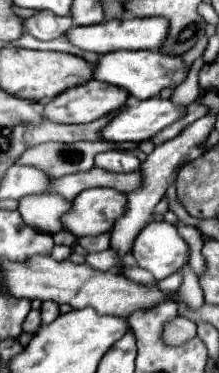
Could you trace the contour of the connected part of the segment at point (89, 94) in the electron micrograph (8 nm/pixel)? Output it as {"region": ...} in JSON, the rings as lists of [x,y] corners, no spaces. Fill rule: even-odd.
{"region":[[[90,80],[48,100],[44,104],[44,114],[62,124],[86,124],[120,110],[128,96],[130,94],[118,86]]]}

